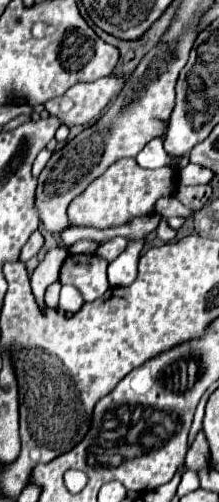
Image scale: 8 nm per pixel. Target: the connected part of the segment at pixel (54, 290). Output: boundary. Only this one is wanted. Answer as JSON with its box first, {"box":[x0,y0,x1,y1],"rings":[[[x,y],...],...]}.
{"box":[45,280,61,308],"rings":[[[57,280],[55,284],[51,284],[51,288],[47,288],[47,292],[45,292],[45,304],[47,304],[49,308],[57,308],[59,290],[61,290],[61,284],[59,284],[59,280]]]}

